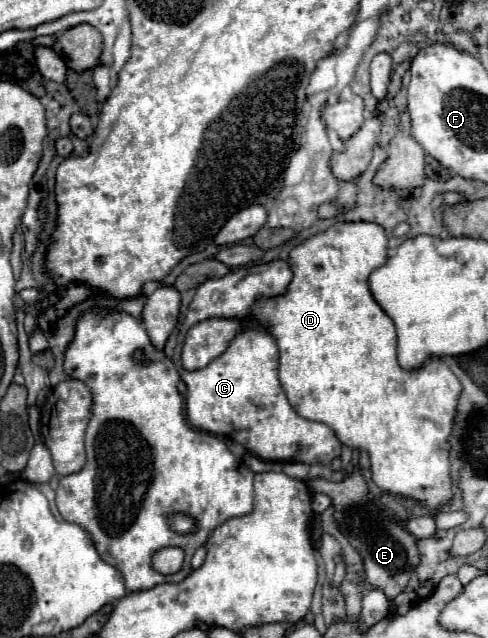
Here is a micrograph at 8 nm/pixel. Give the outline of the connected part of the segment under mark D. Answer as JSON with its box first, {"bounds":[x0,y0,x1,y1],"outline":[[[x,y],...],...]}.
{"bounds":[254,223,462,509],"outline":[[[336,223],[332,225],[328,231],[318,233],[310,239],[306,239],[302,245],[294,247],[290,251],[290,267],[294,273],[292,283],[288,285],[288,293],[280,295],[280,297],[272,297],[272,299],[262,299],[256,303],[254,307],[254,317],[258,321],[262,321],[262,325],[270,331],[270,335],[276,339],[278,349],[280,349],[280,377],[282,377],[282,389],[290,401],[290,405],[296,409],[298,415],[302,415],[304,419],[310,421],[320,421],[326,423],[336,437],[346,445],[346,447],[356,447],[356,449],[364,449],[370,455],[370,471],[372,471],[372,481],[384,489],[390,495],[400,495],[400,497],[410,497],[414,501],[418,501],[420,505],[428,507],[428,509],[436,509],[440,505],[446,505],[452,501],[452,479],[450,479],[450,443],[448,437],[452,433],[452,423],[456,419],[456,407],[458,407],[458,397],[462,393],[462,385],[456,379],[456,375],[446,367],[446,363],[438,357],[432,357],[428,363],[424,363],[424,367],[416,369],[416,371],[404,371],[398,361],[396,361],[396,329],[392,319],[382,311],[382,307],[374,301],[370,289],[368,289],[368,275],[386,263],[388,255],[386,255],[386,247],[388,247],[388,239],[386,233],[380,225],[376,223]]]}

